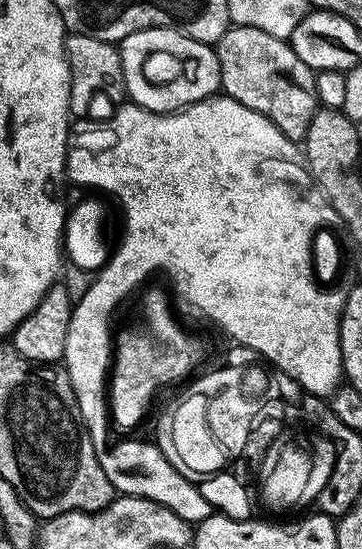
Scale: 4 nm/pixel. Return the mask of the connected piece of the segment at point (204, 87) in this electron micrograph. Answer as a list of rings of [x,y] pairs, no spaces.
[[[172,28],[141,30],[137,34],[129,34],[129,38],[122,40],[118,45],[118,50],[130,103],[139,104],[145,110],[160,114],[177,112],[220,91],[221,70],[214,47],[197,42],[186,36],[184,32],[178,32]]]

